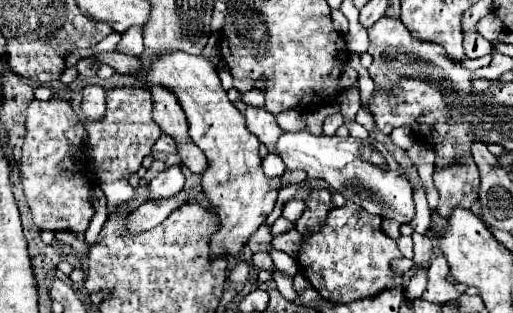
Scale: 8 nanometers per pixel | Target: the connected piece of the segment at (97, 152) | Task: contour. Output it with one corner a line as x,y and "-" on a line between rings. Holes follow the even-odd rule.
112,88
106,92
106,118
102,122
86,122
84,128
90,140
90,162
96,168
96,180
106,194
108,214
118,206
134,198
136,188
128,184
128,176
138,172
142,160
150,154
154,142
160,138
162,130
152,118
152,94
148,88
-
114,154
114,156
112,156

